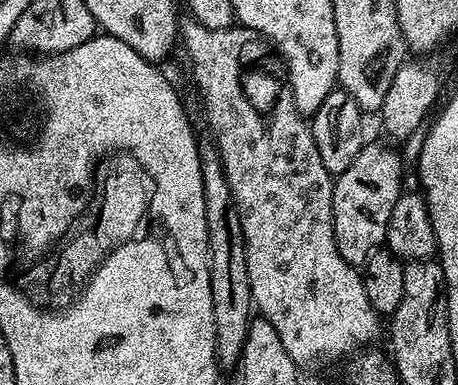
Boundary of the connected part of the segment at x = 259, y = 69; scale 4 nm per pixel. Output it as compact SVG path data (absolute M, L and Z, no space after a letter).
M184 17L178 23L178 39L184 43L184 51L188 54L188 63L192 66L192 79L200 90L200 99L204 102L204 119L212 130L210 136L216 152L220 155L222 169L226 173L226 181L230 185L230 193L234 197L234 205L238 209L238 221L242 221L242 237L246 249L246 273L250 277L250 293L255 310L278 332L278 338L286 353L296 363L297 368L320 367L323 363L332 363L335 359L343 360L361 349L367 348L368 343L380 331L381 316L377 315L375 309L370 305L370 297L366 297L366 285L363 274L357 268L351 267L338 253L338 245L334 241L334 225L332 224L332 184L334 182L333 172L328 172L324 164L322 149L314 141L312 128L306 122L305 116L294 105L294 93L288 80L288 66L278 53L270 52L270 44L265 35L259 31L250 29L243 25L233 25L226 29L206 29L206 25L199 23L197 19Z

